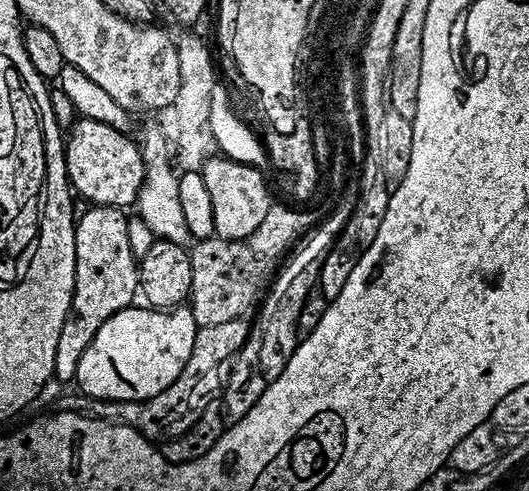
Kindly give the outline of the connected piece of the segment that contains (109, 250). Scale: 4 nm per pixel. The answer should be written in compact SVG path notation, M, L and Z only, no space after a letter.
M90 206L87 212L77 217L74 225L74 241L76 242L76 268L74 270L74 297L70 303L70 313L64 318L60 336L56 342L54 354L53 379L74 380L80 358L84 350L92 342L96 330L112 314L131 307L139 295L138 264L132 246L128 242L128 216L123 209L109 208L108 206Z

